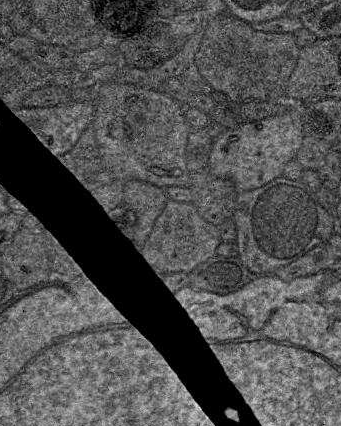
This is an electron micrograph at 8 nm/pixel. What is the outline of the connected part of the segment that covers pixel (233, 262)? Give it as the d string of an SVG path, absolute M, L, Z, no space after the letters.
M214 255L205 262L199 264L188 273L187 282L193 287L218 294L228 294L242 288L253 275L243 265L238 257L222 257Z

